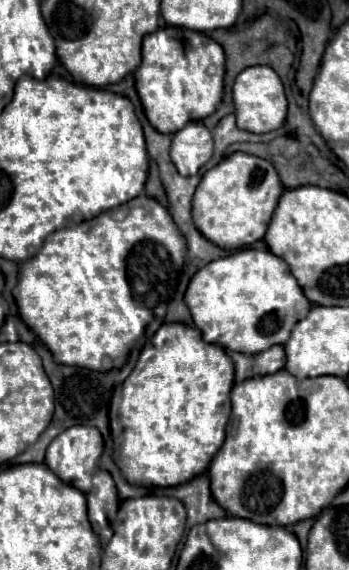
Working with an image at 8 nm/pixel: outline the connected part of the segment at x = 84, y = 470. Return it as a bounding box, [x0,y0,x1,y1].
[46,426,104,492]

